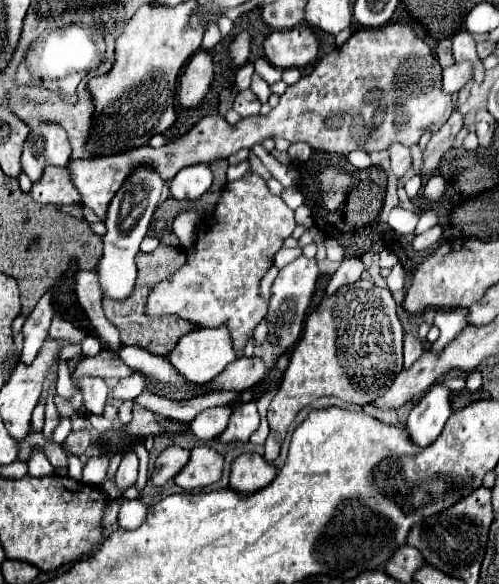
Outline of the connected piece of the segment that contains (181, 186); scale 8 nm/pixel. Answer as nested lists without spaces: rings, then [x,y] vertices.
[[[195,164],[187,166],[177,172],[177,176],[171,180],[171,196],[175,200],[197,200],[201,198],[213,182],[213,172],[207,164]]]

